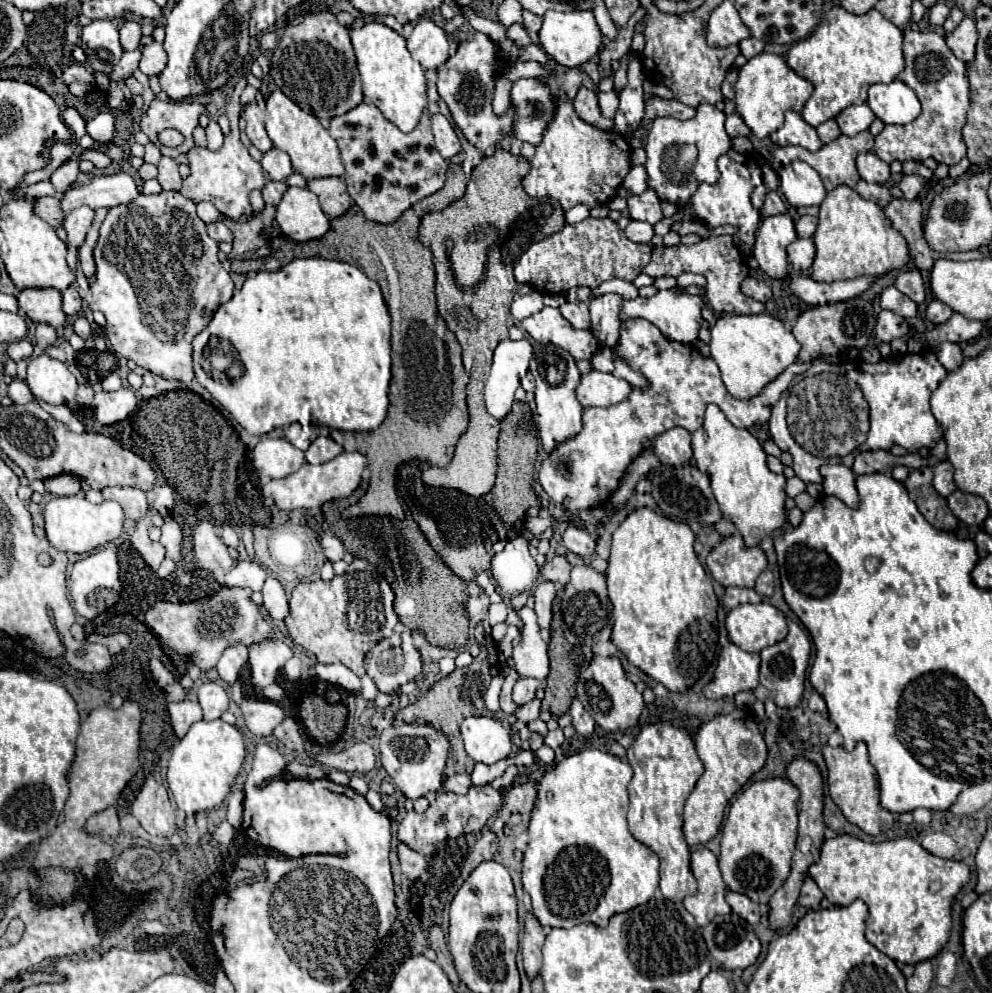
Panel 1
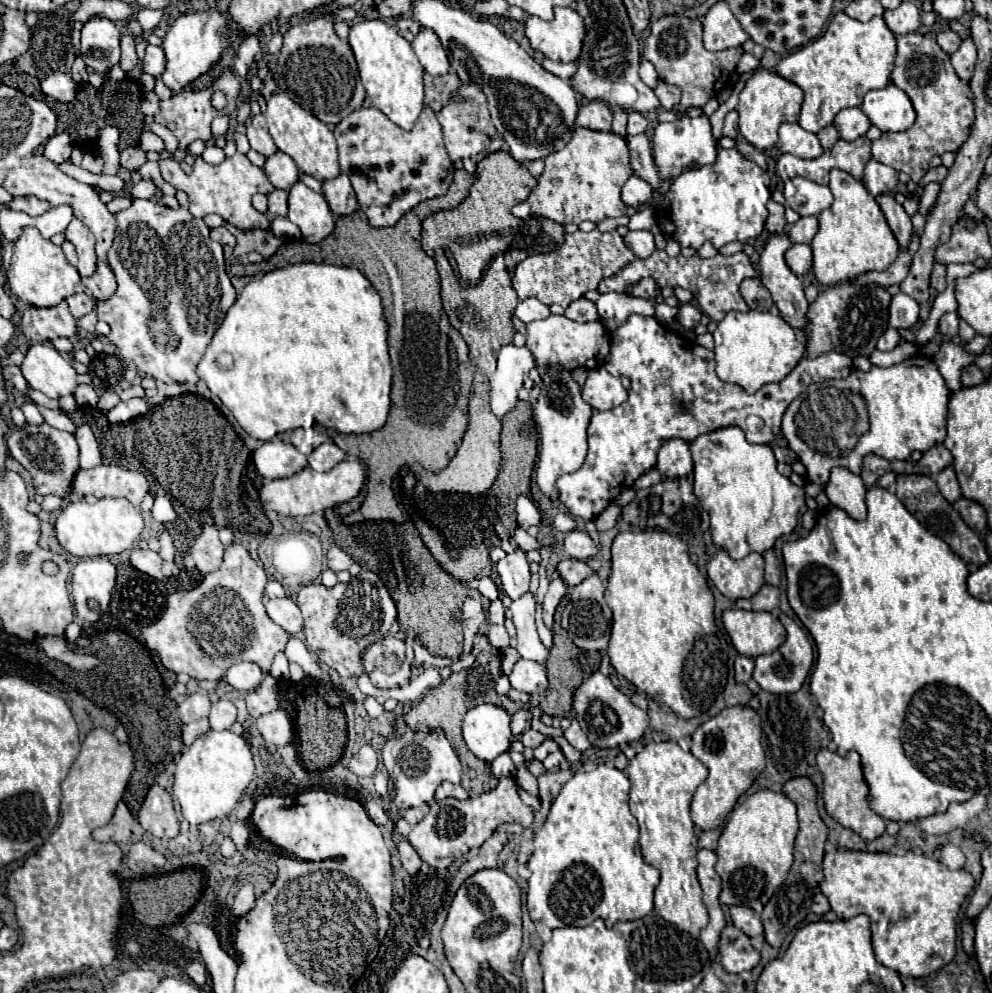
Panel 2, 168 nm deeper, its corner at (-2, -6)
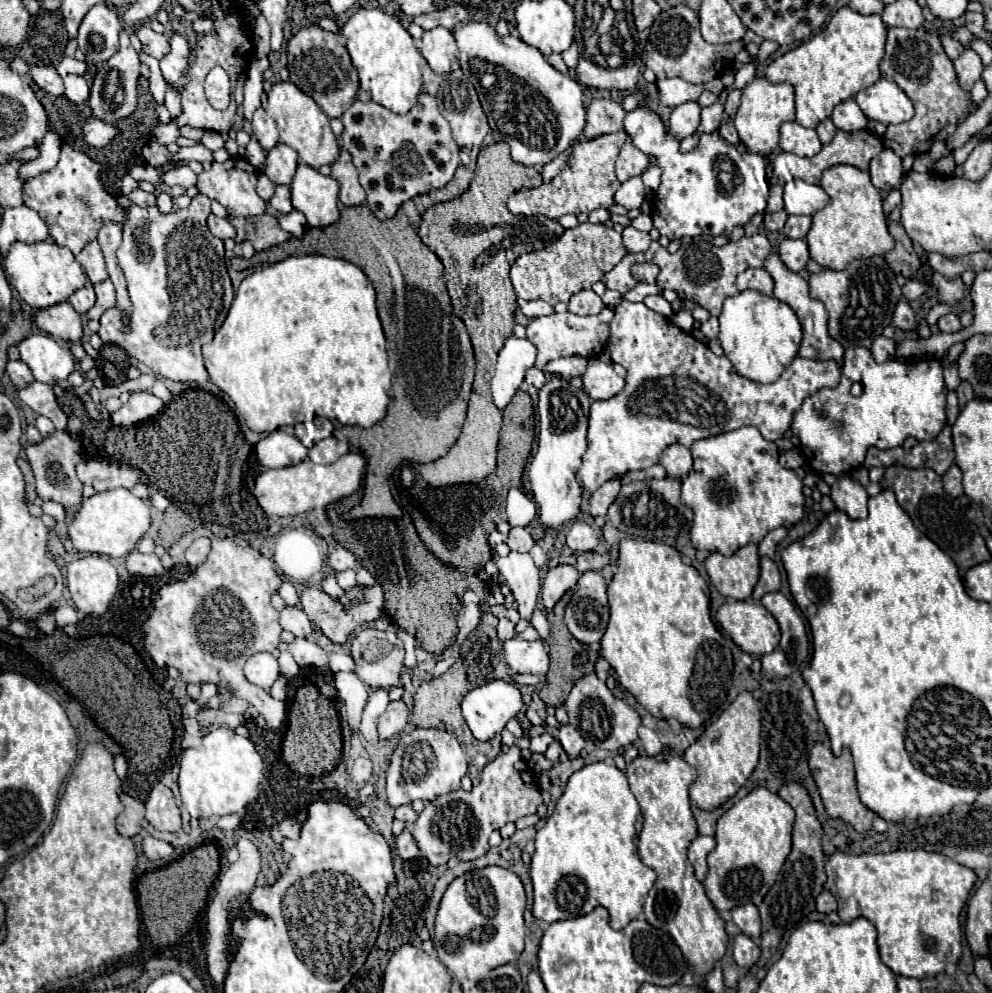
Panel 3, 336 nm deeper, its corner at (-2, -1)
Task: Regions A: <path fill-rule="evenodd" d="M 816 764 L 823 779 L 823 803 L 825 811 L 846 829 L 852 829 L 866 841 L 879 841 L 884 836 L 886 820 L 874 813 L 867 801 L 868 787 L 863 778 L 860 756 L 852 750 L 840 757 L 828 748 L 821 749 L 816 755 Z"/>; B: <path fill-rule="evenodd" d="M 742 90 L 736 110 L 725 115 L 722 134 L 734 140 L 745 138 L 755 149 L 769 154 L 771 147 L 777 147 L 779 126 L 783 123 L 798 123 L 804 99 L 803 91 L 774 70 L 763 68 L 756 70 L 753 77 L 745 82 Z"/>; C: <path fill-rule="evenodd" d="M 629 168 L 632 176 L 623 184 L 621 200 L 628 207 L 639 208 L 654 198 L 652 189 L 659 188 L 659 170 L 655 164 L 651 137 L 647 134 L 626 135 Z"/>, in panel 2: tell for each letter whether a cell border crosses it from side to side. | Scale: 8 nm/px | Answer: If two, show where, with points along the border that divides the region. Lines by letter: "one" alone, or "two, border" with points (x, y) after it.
A: one
B: two, border (736, 109), (738, 132), (741, 136)
C: two, border (632, 176), (642, 178), (653, 188)

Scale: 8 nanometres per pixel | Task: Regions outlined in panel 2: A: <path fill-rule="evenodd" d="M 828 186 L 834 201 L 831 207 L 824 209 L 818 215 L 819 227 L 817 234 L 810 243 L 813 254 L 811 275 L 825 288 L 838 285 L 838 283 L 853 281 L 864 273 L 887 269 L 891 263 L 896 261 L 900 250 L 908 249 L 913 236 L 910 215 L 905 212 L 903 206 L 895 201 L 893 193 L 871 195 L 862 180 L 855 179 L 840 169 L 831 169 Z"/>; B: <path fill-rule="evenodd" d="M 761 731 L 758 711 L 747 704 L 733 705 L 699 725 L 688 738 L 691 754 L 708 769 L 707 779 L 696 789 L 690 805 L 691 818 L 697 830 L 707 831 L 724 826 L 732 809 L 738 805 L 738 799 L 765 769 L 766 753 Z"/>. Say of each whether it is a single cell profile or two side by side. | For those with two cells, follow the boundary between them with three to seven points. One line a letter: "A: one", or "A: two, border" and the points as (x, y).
A: two, border (876, 196), (876, 203), (900, 249)
B: one

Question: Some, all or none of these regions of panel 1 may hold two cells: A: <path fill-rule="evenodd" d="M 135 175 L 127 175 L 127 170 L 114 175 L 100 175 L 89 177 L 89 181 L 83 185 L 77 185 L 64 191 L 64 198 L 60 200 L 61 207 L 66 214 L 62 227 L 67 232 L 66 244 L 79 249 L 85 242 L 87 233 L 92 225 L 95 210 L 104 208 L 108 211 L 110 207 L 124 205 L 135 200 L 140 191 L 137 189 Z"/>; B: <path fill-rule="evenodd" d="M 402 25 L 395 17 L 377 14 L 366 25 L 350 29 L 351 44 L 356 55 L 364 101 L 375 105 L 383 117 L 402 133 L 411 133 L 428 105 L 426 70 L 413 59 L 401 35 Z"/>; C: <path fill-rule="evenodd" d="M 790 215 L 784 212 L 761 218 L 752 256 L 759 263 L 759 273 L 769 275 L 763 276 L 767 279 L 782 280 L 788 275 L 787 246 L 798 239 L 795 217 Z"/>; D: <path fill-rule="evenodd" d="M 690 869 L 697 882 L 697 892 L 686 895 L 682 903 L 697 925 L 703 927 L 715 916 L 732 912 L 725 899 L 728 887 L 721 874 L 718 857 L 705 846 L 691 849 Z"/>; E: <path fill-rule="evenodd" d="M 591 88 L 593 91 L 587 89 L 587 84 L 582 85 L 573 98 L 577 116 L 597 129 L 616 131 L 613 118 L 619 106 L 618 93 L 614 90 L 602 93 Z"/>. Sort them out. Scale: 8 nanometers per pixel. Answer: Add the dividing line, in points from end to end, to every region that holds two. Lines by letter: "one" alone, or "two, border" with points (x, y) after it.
A: two, border (94, 210), (83, 204), (76, 206), (66, 214)
B: two, border (370, 19), (389, 26), (400, 33)
C: one
D: one
E: two, border (597, 91), (600, 112), (605, 117), (612, 119)

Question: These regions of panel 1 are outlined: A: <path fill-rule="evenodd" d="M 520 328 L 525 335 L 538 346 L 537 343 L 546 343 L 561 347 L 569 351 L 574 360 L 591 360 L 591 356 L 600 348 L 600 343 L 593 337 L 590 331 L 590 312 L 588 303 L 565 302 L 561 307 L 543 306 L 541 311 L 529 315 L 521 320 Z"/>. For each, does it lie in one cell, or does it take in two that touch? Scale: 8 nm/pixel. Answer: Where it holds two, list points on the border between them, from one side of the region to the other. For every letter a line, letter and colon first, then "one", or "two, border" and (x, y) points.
A: two, border (558, 307), (560, 313), (575, 328), (589, 330)

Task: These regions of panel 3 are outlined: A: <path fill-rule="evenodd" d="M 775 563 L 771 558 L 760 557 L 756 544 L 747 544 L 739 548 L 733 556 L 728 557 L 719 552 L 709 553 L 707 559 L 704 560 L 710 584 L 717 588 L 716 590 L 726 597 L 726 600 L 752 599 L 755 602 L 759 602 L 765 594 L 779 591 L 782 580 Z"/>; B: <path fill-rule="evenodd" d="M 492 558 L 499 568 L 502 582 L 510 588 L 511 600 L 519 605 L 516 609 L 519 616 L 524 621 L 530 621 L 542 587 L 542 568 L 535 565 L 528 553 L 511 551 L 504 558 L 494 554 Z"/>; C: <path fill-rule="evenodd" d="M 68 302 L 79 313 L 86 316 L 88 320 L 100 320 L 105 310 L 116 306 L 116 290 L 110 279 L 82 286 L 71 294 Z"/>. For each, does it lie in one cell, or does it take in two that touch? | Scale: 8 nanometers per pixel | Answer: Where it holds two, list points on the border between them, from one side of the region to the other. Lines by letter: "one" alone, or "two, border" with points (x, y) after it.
A: two, border (760, 557), (759, 575), (749, 596), (750, 598)
B: one
C: two, border (89, 285), (94, 291), (95, 301), (86, 312), (86, 315)

